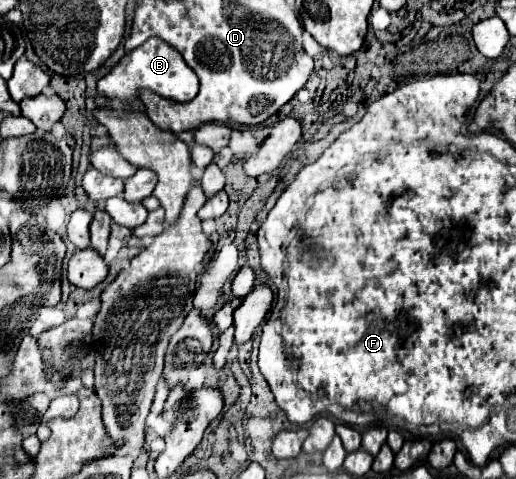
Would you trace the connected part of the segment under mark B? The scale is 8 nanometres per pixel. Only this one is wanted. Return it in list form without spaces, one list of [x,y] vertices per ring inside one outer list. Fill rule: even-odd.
[[[152,37],[130,55],[126,55],[116,69],[112,69],[104,79],[100,79],[98,89],[108,95],[110,99],[118,97],[122,103],[128,103],[132,97],[138,97],[138,87],[148,87],[162,97],[174,101],[190,101],[198,93],[198,77],[196,73],[184,63],[180,53],[163,40]]]

